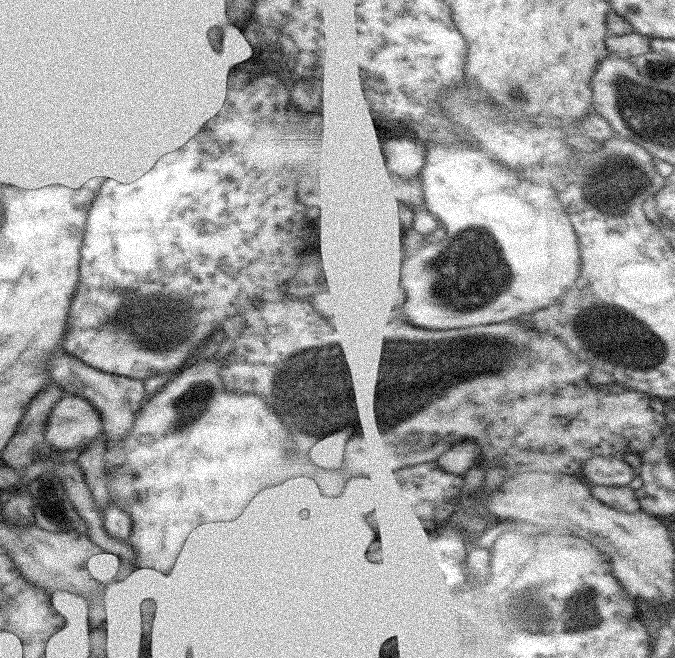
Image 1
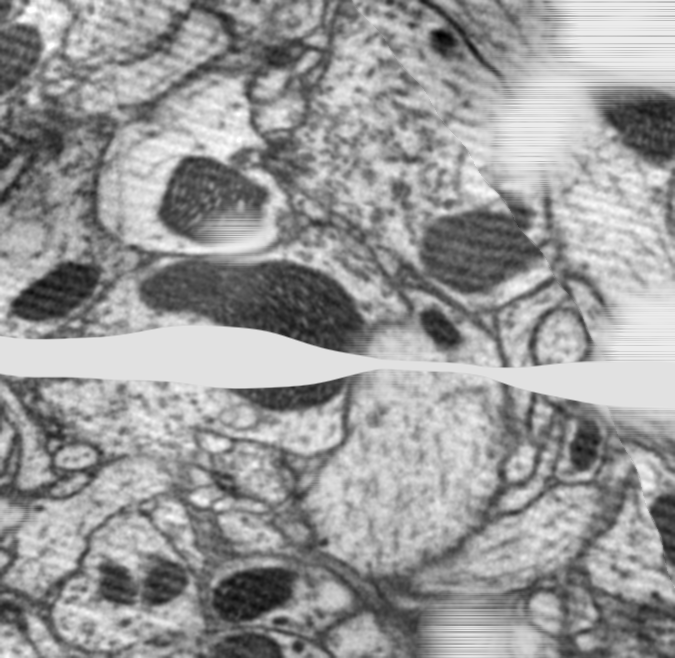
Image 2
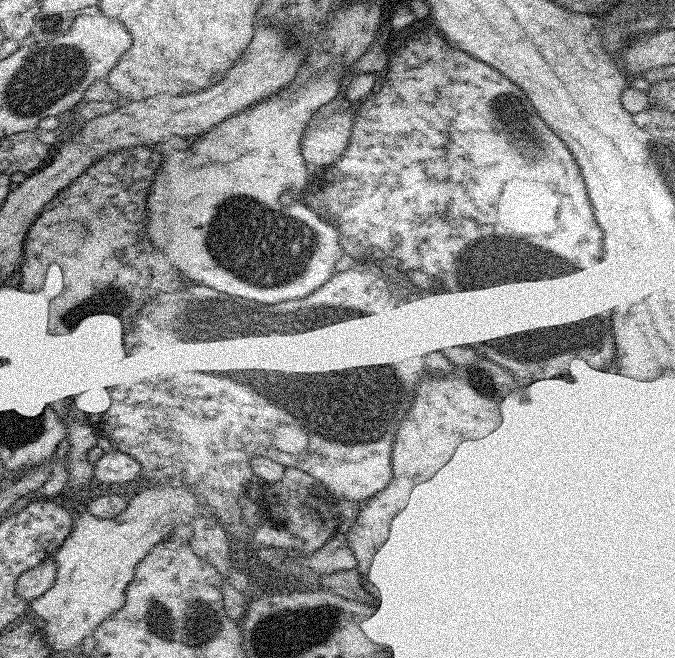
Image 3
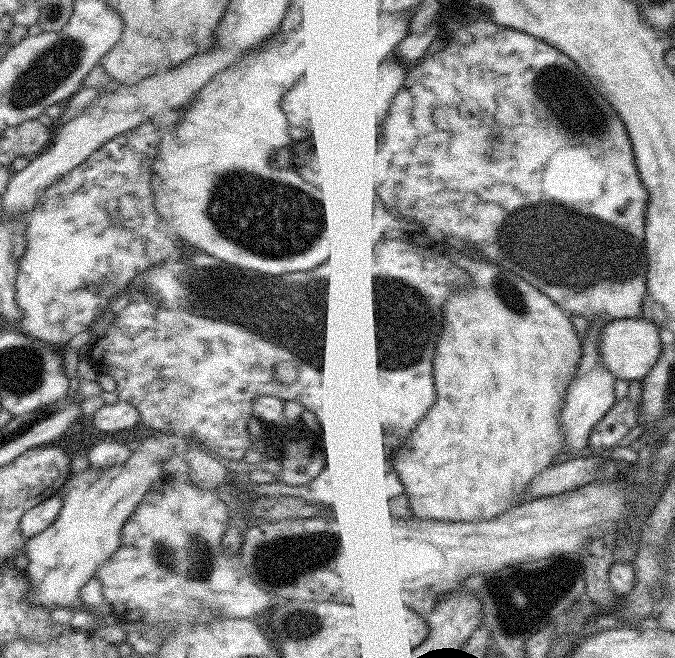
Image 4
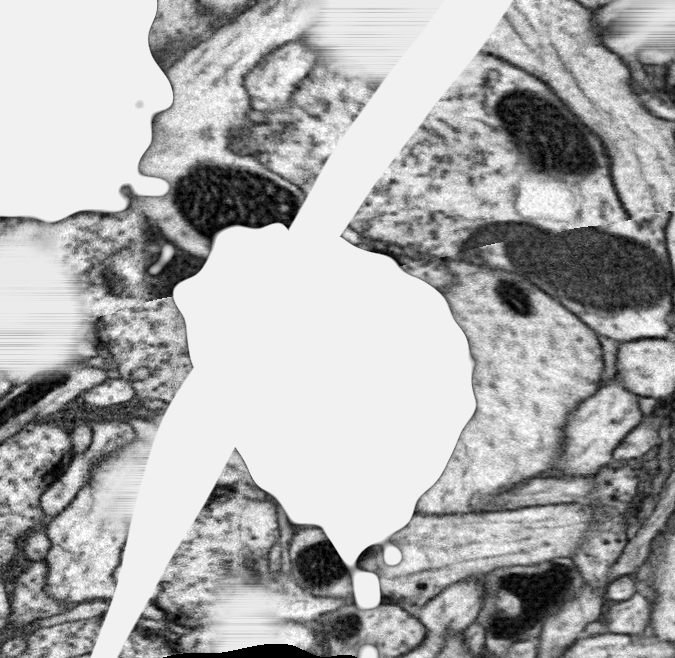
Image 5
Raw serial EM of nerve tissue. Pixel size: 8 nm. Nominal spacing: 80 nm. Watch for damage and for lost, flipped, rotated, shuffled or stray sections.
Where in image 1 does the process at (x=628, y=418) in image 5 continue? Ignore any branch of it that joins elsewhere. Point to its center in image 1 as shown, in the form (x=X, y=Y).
(x=116, y=399)

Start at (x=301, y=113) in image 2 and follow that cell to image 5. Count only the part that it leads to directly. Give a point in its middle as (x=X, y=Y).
(x=272, y=84)

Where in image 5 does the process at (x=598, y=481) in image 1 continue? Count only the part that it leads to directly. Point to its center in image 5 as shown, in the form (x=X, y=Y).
(x=112, y=392)

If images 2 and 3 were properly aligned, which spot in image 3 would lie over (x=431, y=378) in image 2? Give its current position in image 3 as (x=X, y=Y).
(x=480, y=432)

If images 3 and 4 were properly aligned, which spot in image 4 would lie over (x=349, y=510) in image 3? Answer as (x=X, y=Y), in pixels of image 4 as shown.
(x=397, y=434)

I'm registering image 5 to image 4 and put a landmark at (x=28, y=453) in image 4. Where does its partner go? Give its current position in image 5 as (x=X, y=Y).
(x=30, y=429)

